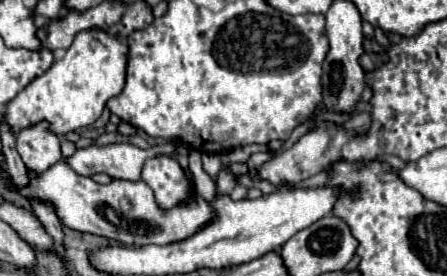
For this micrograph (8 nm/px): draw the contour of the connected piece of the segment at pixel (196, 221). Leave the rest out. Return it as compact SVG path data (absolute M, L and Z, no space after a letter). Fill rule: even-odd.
M65 161L55 163L41 177L33 173L29 173L29 177L31 189L19 189L21 195L31 197L31 193L35 193L35 197L43 197L43 201L51 201L59 209L59 219L67 227L113 239L125 247L169 245L175 241L183 241L199 233L215 219L213 205L199 193L193 193L193 197L185 203L179 203L171 209L163 209L157 205L151 187L143 181L133 183L113 179L109 185L99 185L91 177L77 175ZM121 199L129 199L131 203L129 211L121 209Z

